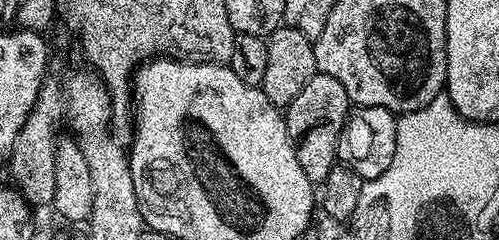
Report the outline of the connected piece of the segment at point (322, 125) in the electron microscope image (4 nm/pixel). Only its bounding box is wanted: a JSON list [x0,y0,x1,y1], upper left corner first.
[285,71,352,186]

